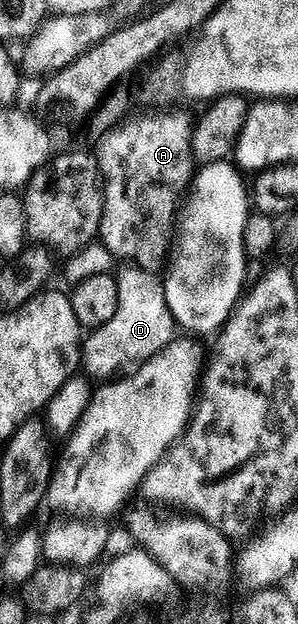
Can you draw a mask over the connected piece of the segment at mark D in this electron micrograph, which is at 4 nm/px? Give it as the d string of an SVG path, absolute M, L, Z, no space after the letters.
M140 265L126 266L129 267L117 278L120 308L115 320L111 320L111 324L100 330L92 331L83 342L83 370L90 379L120 379L126 372L157 357L162 350L168 350L174 341L175 323L173 314L169 311L164 281L140 270L137 267Z

